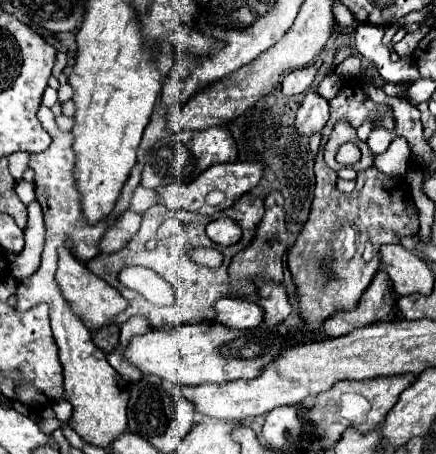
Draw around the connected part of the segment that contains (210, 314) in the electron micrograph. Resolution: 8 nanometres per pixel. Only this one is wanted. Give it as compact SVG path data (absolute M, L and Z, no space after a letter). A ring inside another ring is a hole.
M155 204L151 206L145 214L143 214L143 222L141 222L141 228L139 232L131 238L131 242L121 248L119 252L113 252L113 254L99 254L97 258L89 260L87 262L87 268L91 272L95 272L97 276L105 278L113 288L117 288L127 300L129 300L129 308L119 314L119 324L127 322L129 318L133 316L145 316L149 320L149 324L153 328L165 328L165 326L179 326L179 324L199 324L199 322L211 322L215 318L215 300L221 300L221 298L229 298L229 296L255 296L255 282L253 280L231 280L231 276L227 274L227 266L231 262L231 258L237 254L237 250L241 248L239 244L235 246L219 246L215 242L211 242L205 234L205 226L211 222L213 216L199 216L199 214L191 214L191 212L169 212L169 208L163 208L163 204ZM165 218L179 218L179 220L185 220L185 226L187 226L187 232L189 232L189 240L195 242L195 246L205 246L205 248L219 248L225 256L223 264L219 268L205 268L205 266L199 266L191 260L191 256L187 252L175 252L175 248L171 248L171 244L167 240L159 240L157 242L157 248L153 252L147 252L145 250L145 242L151 240L151 236L157 234L159 226L165 222ZM133 264L139 264L139 266L145 266L145 268L151 268L155 270L159 276L163 276L175 290L175 304L171 306L155 306L151 302L147 302L139 292L135 290L129 290L125 288L119 280L117 280L117 274L121 268L125 266L133 266Z

